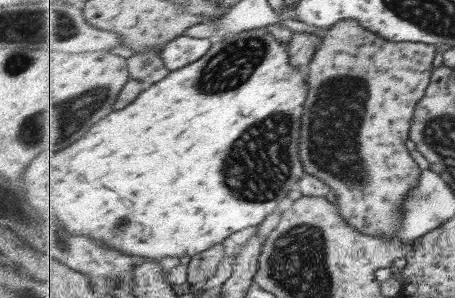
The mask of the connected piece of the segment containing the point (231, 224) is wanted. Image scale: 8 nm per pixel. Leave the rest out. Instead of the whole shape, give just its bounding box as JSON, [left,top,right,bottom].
[17,27,309,261]

